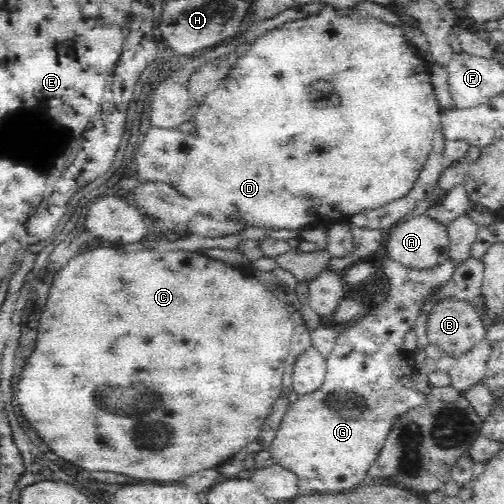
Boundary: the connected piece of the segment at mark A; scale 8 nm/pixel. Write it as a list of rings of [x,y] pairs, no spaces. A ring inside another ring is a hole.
[[[427,214],[410,216],[408,220],[398,222],[392,229],[385,232],[383,242],[384,256],[399,262],[408,268],[434,268],[449,258],[449,236],[447,225],[434,220]]]

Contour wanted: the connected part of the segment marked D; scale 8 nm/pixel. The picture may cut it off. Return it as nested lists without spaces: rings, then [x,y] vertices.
[[[314,6],[314,8],[320,8],[320,12],[314,14],[314,22],[318,24],[322,22],[324,28],[314,28],[314,32],[310,32],[310,28],[276,28],[266,32],[248,48],[244,56],[238,57],[236,66],[224,78],[224,86],[220,82],[220,86],[197,105],[196,116],[193,117],[196,127],[188,133],[185,132],[196,138],[192,148],[196,164],[186,164],[188,190],[192,190],[192,194],[190,198],[184,196],[184,208],[186,208],[184,216],[188,216],[188,220],[180,220],[182,224],[192,222],[198,216],[212,216],[218,222],[232,220],[232,222],[244,222],[246,227],[251,225],[268,230],[281,228],[296,230],[321,225],[328,228],[334,223],[348,220],[353,214],[392,203],[412,190],[432,150],[434,133],[441,124],[441,112],[430,80],[428,58],[421,55],[406,40],[404,31],[396,25],[368,15],[356,16],[354,10],[334,8],[334,12],[326,12],[325,7]]]

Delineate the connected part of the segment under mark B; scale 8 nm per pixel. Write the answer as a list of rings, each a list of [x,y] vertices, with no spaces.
[[[444,298],[436,300],[435,306],[430,309],[427,321],[427,338],[430,343],[439,346],[446,355],[458,358],[470,348],[474,348],[474,343],[485,338],[488,329],[488,322],[479,308],[474,308],[470,300],[457,300],[454,298]]]

